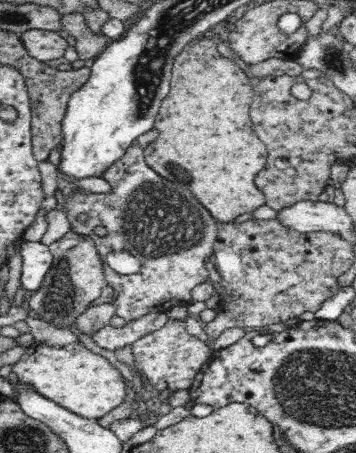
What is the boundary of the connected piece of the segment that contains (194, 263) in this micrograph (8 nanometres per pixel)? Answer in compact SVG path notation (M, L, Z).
M149 130L138 137L133 145L126 150L126 154L106 170L102 176L110 184L109 193L88 193L87 195L70 196L65 203L65 212L72 223L72 231L80 234L94 235L94 228L105 226L108 233L105 236L95 236L95 246L102 262L106 265L106 258L110 252L126 250L140 259L142 266L136 274L120 274L112 267L105 268L105 277L114 290L116 314L126 322L138 319L142 315L157 311L165 312L168 305L188 304L191 302L191 292L196 286L209 281L209 272L206 268L208 258L213 255L213 247L217 239L217 222L209 210L186 190L172 190L166 188L168 180L162 178L148 165L144 150L158 138L156 130Z

